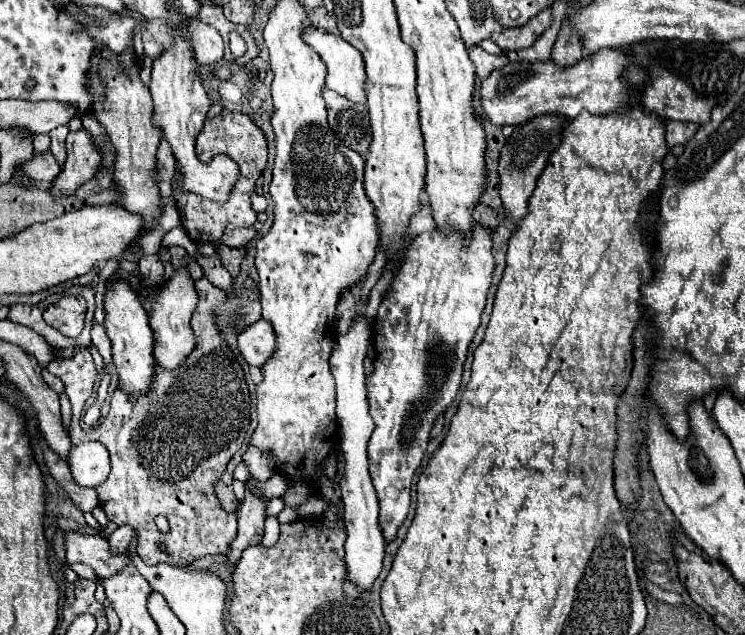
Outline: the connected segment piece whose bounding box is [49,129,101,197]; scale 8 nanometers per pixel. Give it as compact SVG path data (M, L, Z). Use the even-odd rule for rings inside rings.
M71 131L67 135L67 161L63 171L51 181L49 191L55 193L55 197L75 195L77 187L93 179L99 163L101 155L95 151L93 139L87 135L87 131Z

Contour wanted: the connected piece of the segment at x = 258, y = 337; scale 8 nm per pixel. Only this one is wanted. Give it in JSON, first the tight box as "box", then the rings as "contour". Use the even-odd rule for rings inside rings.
{"box":[237,319,275,367],"contour":[[[259,319],[257,323],[249,325],[245,331],[239,333],[237,345],[239,345],[239,351],[241,351],[243,359],[249,365],[257,365],[259,367],[275,351],[275,331],[269,325],[269,321]]]}

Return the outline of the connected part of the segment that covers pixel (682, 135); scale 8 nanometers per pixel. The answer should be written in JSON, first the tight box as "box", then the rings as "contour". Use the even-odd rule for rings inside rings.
{"box":[663,121,699,147],"contour":[[[663,121],[663,125],[665,125],[665,139],[669,147],[683,145],[685,141],[691,139],[691,135],[699,127],[695,123],[681,123],[681,121]]]}

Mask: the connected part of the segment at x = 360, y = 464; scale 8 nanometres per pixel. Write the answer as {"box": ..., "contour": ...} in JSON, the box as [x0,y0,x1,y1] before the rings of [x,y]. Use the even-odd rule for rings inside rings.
{"box":[331,307,385,591],"contour":[[[365,307],[361,309],[357,321],[345,335],[339,335],[331,353],[331,373],[337,383],[337,419],[341,427],[341,451],[345,459],[345,473],[339,481],[341,487],[341,501],[343,501],[343,519],[347,527],[347,541],[345,541],[345,569],[347,581],[357,585],[361,591],[369,591],[375,579],[381,573],[381,563],[385,555],[385,541],[379,529],[379,505],[377,495],[369,477],[369,463],[367,463],[367,443],[375,429],[375,423],[369,415],[367,403],[367,389],[365,389],[365,353],[371,341],[371,331],[367,329],[365,321]]]}

